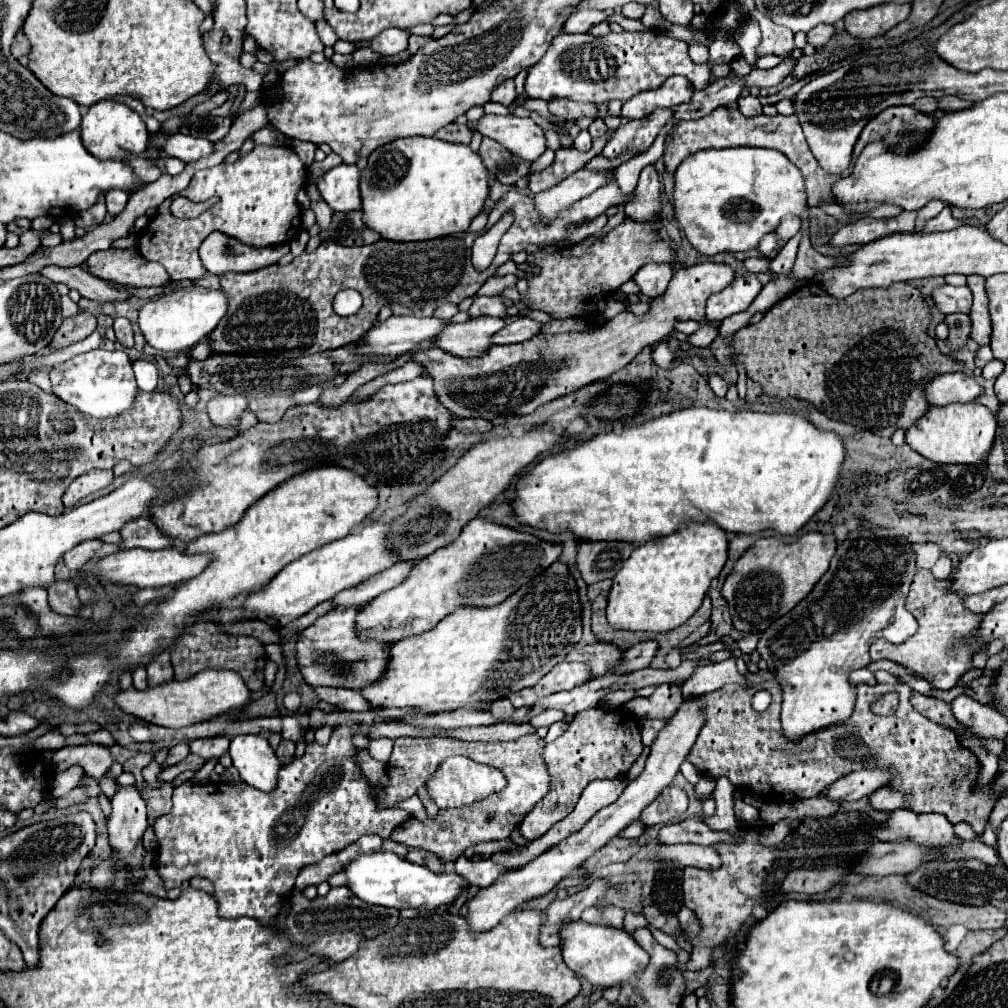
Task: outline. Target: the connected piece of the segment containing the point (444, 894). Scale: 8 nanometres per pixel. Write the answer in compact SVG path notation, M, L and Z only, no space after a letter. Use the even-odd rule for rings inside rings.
M372 851L356 855L342 867L342 873L348 879L348 889L368 905L384 905L384 907L414 907L414 909L436 909L444 903L456 901L460 889L468 883L454 871L434 873L426 867L410 863L396 853L390 851Z

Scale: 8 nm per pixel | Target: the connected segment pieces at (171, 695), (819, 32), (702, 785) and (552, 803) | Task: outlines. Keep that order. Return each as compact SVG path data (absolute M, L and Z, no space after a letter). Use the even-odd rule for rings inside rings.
M206 669L186 681L170 681L160 687L148 687L146 691L136 691L132 687L128 691L120 691L116 697L118 707L124 709L126 713L142 721L170 729L180 729L192 723L208 721L212 717L230 713L234 709L242 709L244 705L248 705L248 701L250 701L250 691L244 679L240 679L236 671L228 669Z
M816 25L814 29L808 31L808 43L814 47L822 47L822 45L826 45L828 39L834 37L834 33L836 33L836 29L830 25Z
M702 777L696 785L694 785L694 795L696 795L696 799L700 799L702 801L702 797L708 797L712 791L714 791L714 779L706 779L706 777Z
M588 709L578 713L570 727L552 743L544 747L544 761L550 769L552 775L552 791L530 811L522 825L520 831L524 839L534 841L540 839L554 823L564 819L574 805L578 803L584 787L594 781L594 779L614 779L632 767L632 763L642 753L644 746L641 741L640 726L636 719L631 716L619 714L616 710ZM606 725L608 725L608 757L606 757ZM612 743L612 747L610 747Z

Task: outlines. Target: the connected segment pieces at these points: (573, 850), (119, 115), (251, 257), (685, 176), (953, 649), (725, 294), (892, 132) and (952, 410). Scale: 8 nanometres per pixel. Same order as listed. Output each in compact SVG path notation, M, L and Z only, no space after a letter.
M686 699L684 705L680 705L676 715L672 719L668 719L664 729L658 733L656 741L652 743L652 751L646 759L644 771L636 779L628 781L626 789L622 791L620 799L616 799L616 803L612 803L612 805L604 807L600 813L596 813L582 827L582 831L572 833L568 839L564 839L556 847L548 849L546 853L542 853L538 859L530 861L528 865L524 865L516 871L504 873L500 879L496 879L492 883L492 887L480 889L472 899L468 899L470 929L472 931L486 931L486 929L496 927L506 915L510 915L522 903L526 903L534 897L542 897L548 891L552 891L564 877L568 877L570 873L580 869L580 865L588 857L592 857L600 847L604 847L610 839L618 837L632 821L636 821L640 817L642 809L648 807L652 803L652 799L656 799L660 795L660 791L672 783L672 779L680 771L680 763L686 759L688 751L692 749L702 723L704 723L704 715L700 713L698 701L696 699Z
M104 99L90 105L90 109L82 117L80 133L84 147L98 159L124 159L128 155L140 155L146 151L150 137L142 117L114 99Z
M220 231L210 233L200 245L200 259L206 271L224 275L230 271L256 271L266 265L278 263L282 255L290 251L288 243L270 245L270 247L250 247L238 239L224 235Z
M732 147L720 151L700 151L676 169L674 213L692 247L696 247L704 255L716 255L722 251L750 251L758 247L764 235L776 231L782 217L802 217L804 213L810 213L810 205L806 197L804 177L784 153L756 147Z
M928 569L916 571L914 581L910 585L910 593L906 597L906 609L914 613L918 621L918 631L902 645L892 645L886 639L876 639L870 647L872 659L890 659L898 665L910 667L938 689L954 687L960 677L968 669L972 669L972 635L980 627L982 615L968 611L962 605L962 599L954 591L948 591L948 579L940 581Z
M756 275L738 277L732 285L722 289L720 293L714 293L706 303L706 319L708 321L722 321L734 313L746 311L750 303L760 293L762 283L756 279Z
M888 107L864 127L854 147L854 159L872 141L886 143L896 155L914 153L930 139L934 125L936 119L932 115L920 113L914 107Z
M952 403L946 407L932 407L928 413L906 431L906 443L922 457L936 463L976 465L990 453L996 437L998 421L994 413L980 403Z

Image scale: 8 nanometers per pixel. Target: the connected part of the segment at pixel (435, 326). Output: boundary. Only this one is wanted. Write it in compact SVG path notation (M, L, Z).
M468 311L456 313L452 319L438 317L390 317L384 323L376 323L362 339L358 353L378 355L402 355L412 351L418 343L434 339L444 327L452 323L466 323L472 317Z

